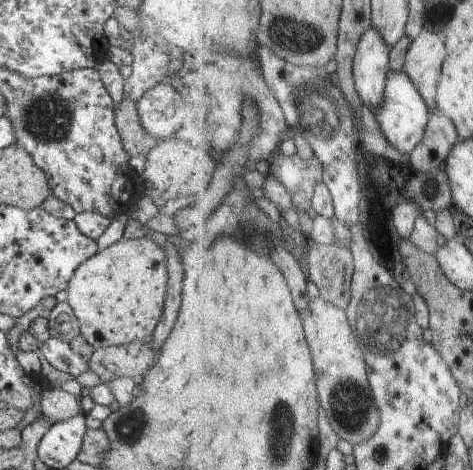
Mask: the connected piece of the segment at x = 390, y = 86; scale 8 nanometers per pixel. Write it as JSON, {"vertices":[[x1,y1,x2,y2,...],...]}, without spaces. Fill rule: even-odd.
{"vertices":[[392,70,389,73,385,100,381,108,375,109,375,114,390,143,393,143,394,147,397,147,402,153,411,154,424,141,434,109,429,106,428,100,417,88,417,84,414,83,408,72]]}

